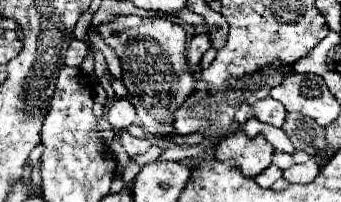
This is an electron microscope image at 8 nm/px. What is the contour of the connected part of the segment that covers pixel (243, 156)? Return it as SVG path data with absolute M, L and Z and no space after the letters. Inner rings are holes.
M237 128L237 130L231 130L215 146L215 158L221 162L235 160L239 170L247 178L253 178L271 166L273 150L275 148L261 134L255 138L247 138L245 132Z

